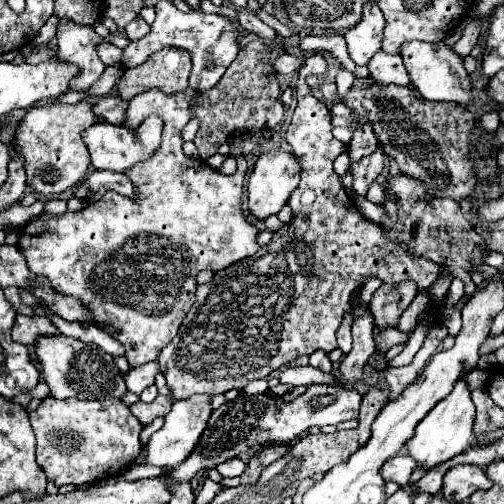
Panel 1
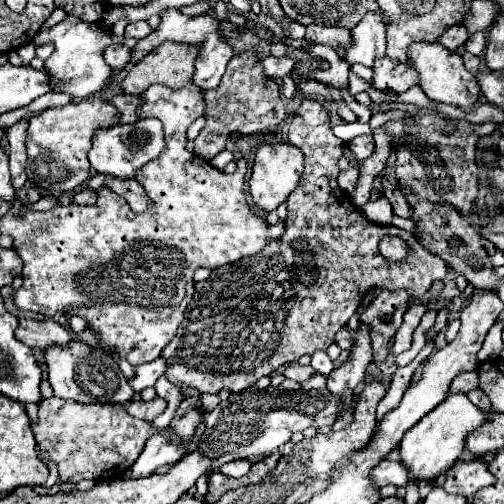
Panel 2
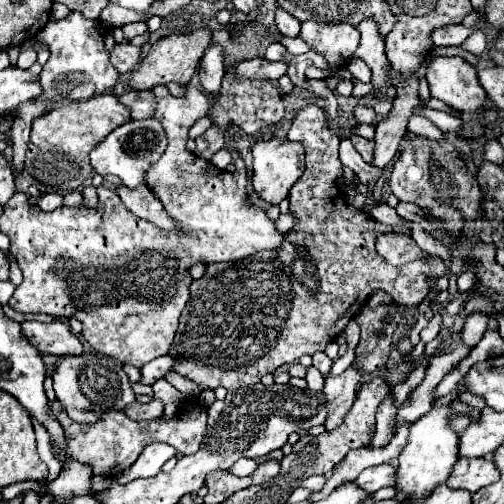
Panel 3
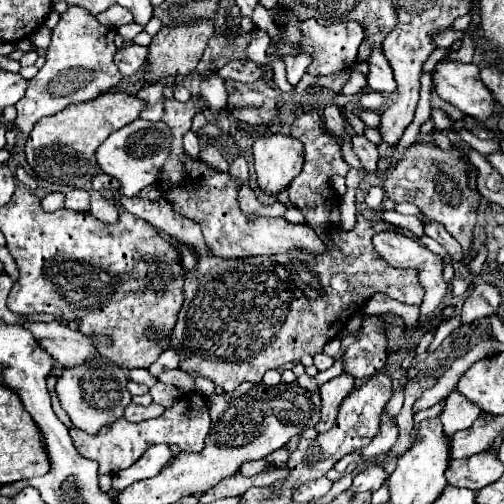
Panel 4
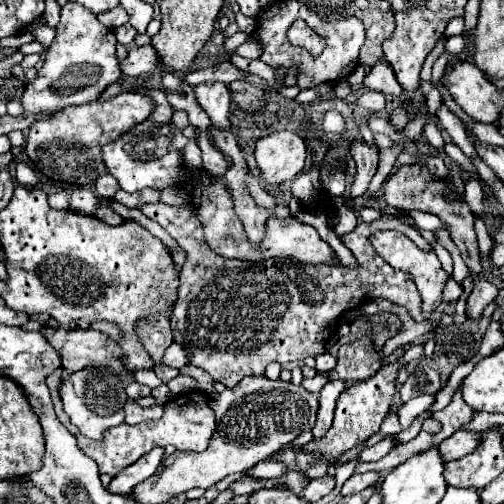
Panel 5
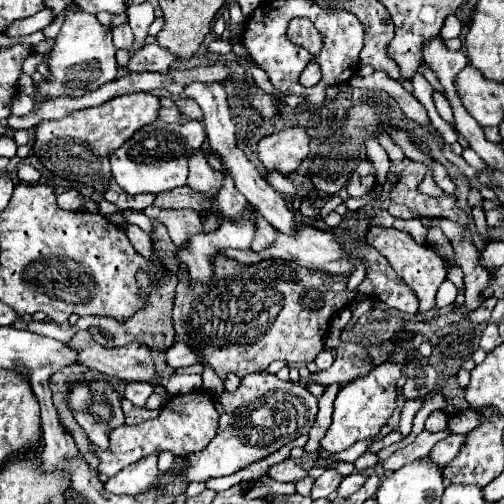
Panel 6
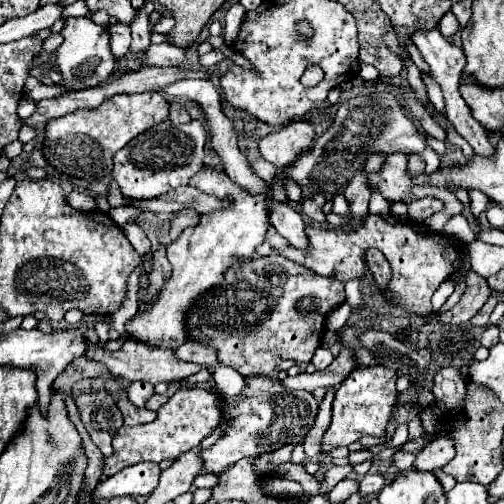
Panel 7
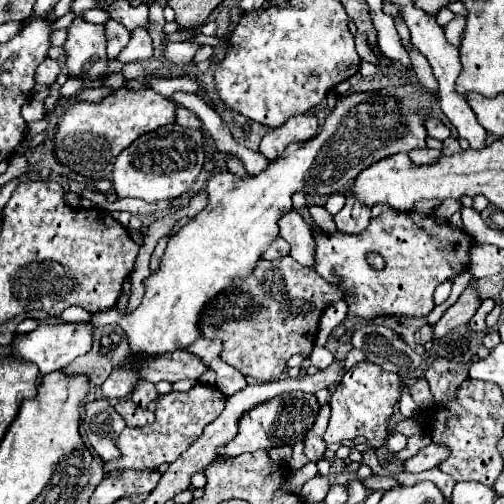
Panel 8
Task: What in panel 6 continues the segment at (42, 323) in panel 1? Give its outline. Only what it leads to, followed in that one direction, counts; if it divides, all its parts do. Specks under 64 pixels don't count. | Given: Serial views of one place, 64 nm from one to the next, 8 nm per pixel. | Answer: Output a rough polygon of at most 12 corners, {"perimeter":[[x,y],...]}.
{"perimeter":[[80,330],[76,364],[122,380],[158,376],[138,342],[106,348]]}

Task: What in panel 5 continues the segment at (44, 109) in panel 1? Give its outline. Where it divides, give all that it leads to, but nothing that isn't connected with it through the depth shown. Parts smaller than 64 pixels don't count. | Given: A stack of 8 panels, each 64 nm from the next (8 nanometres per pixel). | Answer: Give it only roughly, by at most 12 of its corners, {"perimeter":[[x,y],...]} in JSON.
{"perimeter":[[146,94],[68,106],[32,124],[26,154],[94,186],[100,148],[152,112]]}

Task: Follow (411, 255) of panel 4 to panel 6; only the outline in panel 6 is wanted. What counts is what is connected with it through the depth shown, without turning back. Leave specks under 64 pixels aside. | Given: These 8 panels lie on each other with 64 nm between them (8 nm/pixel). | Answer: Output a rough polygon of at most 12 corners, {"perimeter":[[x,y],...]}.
{"perimeter":[[368,228],[374,246],[416,292],[436,306],[446,268],[432,246],[394,228]]}

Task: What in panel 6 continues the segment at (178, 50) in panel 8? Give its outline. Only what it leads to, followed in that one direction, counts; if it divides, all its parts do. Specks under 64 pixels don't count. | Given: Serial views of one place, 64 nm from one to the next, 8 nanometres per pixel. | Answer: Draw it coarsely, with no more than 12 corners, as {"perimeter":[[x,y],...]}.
{"perimeter":[[158,44],[142,46],[126,64],[132,74],[166,74],[176,58]]}

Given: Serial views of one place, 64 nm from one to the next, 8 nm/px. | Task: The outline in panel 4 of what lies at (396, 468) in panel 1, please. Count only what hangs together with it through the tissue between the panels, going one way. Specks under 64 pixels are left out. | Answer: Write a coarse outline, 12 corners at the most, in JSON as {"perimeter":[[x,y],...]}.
{"perimeter":[[370,466],[350,486],[352,492],[374,492],[388,480],[384,466]]}

